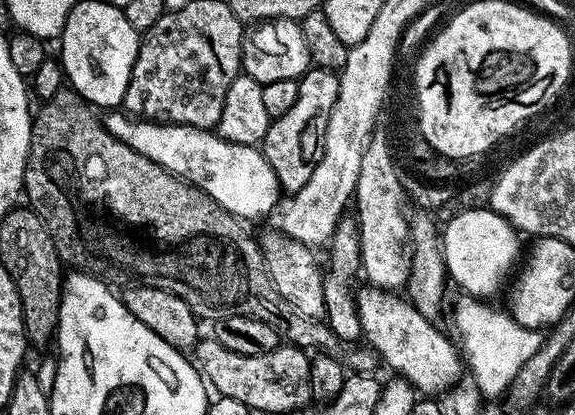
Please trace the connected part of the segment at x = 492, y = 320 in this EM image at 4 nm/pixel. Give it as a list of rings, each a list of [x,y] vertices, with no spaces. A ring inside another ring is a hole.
[[[461,293],[456,302],[456,311],[452,314],[452,322],[456,325],[459,349],[463,361],[470,369],[470,377],[476,381],[481,395],[500,396],[518,376],[518,368],[538,352],[542,341],[541,331],[531,330],[518,325],[511,315],[503,309],[491,310],[491,305],[472,295]]]

